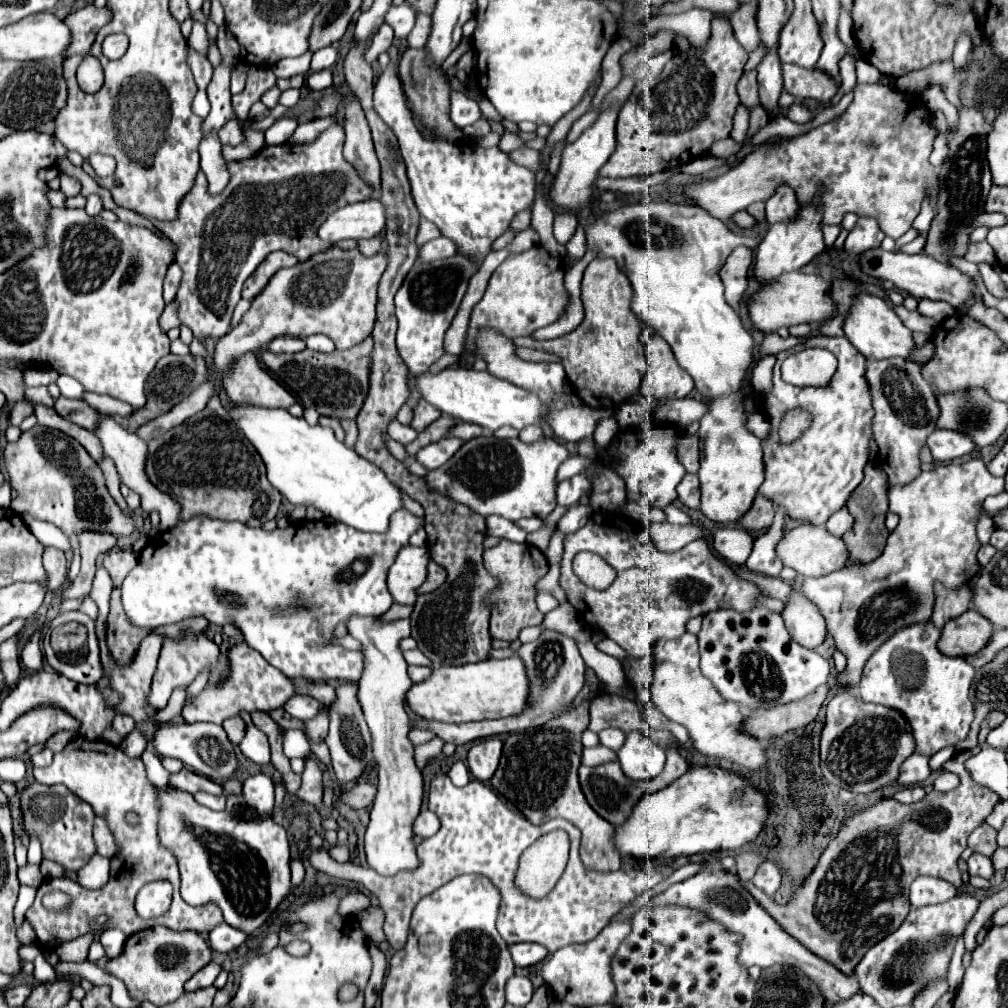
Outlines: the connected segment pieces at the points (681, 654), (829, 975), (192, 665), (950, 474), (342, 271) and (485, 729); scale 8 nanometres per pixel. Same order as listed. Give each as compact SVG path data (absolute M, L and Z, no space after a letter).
M684 634L676 640L660 640L654 648L654 656L656 656L656 668L654 668L654 682L652 682L652 700L654 706L672 722L682 724L688 730L688 736L692 740L692 746L696 752L700 752L702 756L716 760L716 762L730 762L730 764L738 764L740 768L744 768L744 774L756 774L762 772L766 768L768 756L764 750L764 744L754 740L754 736L750 736L748 732L744 732L742 724L744 724L744 714L740 714L740 706L732 704L728 700L724 700L720 696L720 692L716 692L716 688L712 688L712 682L708 678L704 678L704 674L700 672L700 652L698 652L698 638L694 634Z
M704 868L696 876L684 880L684 882L672 884L664 894L656 896L650 902L650 906L658 906L658 904L682 904L682 906L696 908L696 910L704 912L708 918L724 924L724 928L728 932L742 934L744 938L740 942L738 958L744 966L756 964L760 968L768 968L768 966L780 964L780 966L800 968L810 980L820 984L820 992L824 994L828 1006L838 1000L850 998L852 994L858 992L858 982L854 976L844 976L840 970L836 970L834 966L828 966L826 960L820 960L818 956L808 952L798 940L794 940L790 934L786 934L782 930L782 926L756 900L752 900L752 896L738 882L738 876L732 872Z
M200 632L200 636L180 636L180 640L164 638L164 646L162 646L162 652L160 652L160 660L158 660L158 668L156 668L156 674L154 674L152 692L150 692L148 702L154 708L164 708L174 688L188 686L198 676L198 672L204 666L212 666L216 662L216 658L218 658L216 644L212 640L208 640L206 634L202 634L202 632Z
M980 458L922 472L912 484L888 488L890 510L900 516L900 522L890 532L880 558L872 564L848 564L828 576L804 580L802 594L818 606L828 634L846 656L846 668L836 678L838 692L850 692L858 686L866 660L888 636L908 624L930 622L936 582L956 590L978 574L978 510L986 496L1000 492L1004 492L1004 478L992 476Z
M330 246L328 250L312 256L312 260L298 262L292 268L280 268L280 272L268 280L264 292L252 298L250 310L244 314L238 328L232 328L228 336L216 340L216 370L220 374L228 372L238 356L264 348L274 336L282 334L298 338L326 334L338 350L360 344L366 336L370 336L376 322L376 290L386 264L386 252L366 258L360 250Z
M544 630L544 634L530 642L530 644L522 644L518 650L518 656L524 662L524 668L528 672L528 708L524 708L524 712L516 714L516 716L508 716L508 718L498 718L498 720L480 720L480 722L468 722L468 724L444 724L444 722L430 722L430 720L416 720L412 726L414 728L426 728L436 732L438 738L442 738L444 742L452 742L452 744L466 744L478 738L486 738L486 736L494 736L494 734L504 734L504 732L522 732L528 728L536 728L546 724L550 718L558 716L564 708L568 708L574 698L578 696L578 692L584 686L584 660L578 652L578 646L572 638L552 632L552 630Z

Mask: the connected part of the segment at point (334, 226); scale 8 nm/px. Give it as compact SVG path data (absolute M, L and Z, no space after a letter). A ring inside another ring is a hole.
M364 200L338 208L320 226L320 240L336 244L340 240L364 240L380 234L386 226L386 208L380 200Z

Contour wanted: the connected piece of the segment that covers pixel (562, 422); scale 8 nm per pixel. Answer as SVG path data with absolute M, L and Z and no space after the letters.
M569 405L560 412L552 412L552 416L548 416L548 426L556 432L558 438L578 442L580 438L594 432L598 420L608 418L613 413L614 410Z

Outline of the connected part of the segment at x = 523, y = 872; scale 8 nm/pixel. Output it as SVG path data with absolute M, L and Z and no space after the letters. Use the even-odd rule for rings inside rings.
M562 830L544 834L520 856L516 886L526 896L546 896L558 882L568 862L568 836Z

